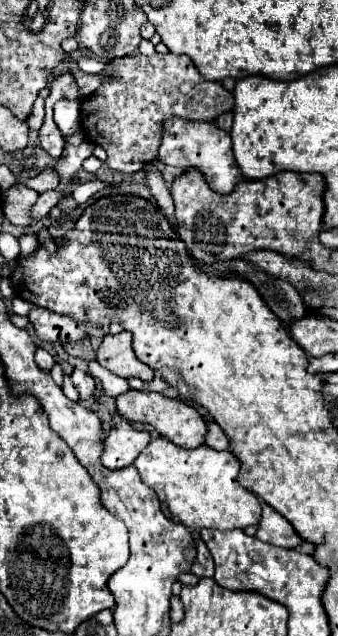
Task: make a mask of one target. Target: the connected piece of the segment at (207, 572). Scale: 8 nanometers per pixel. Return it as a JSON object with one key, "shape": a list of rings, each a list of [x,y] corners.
{"shape":[[[192,532],[192,536],[194,536],[194,544],[196,544],[196,548],[198,548],[198,550],[196,550],[198,556],[196,556],[190,572],[196,574],[198,578],[212,578],[212,576],[214,576],[214,560],[212,560],[212,556],[210,556],[210,550],[204,546],[204,540],[200,538],[198,532]]]}

